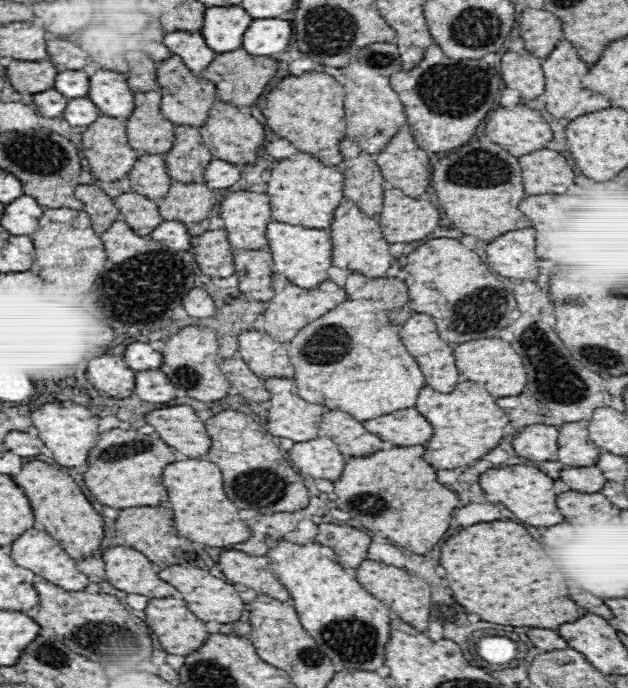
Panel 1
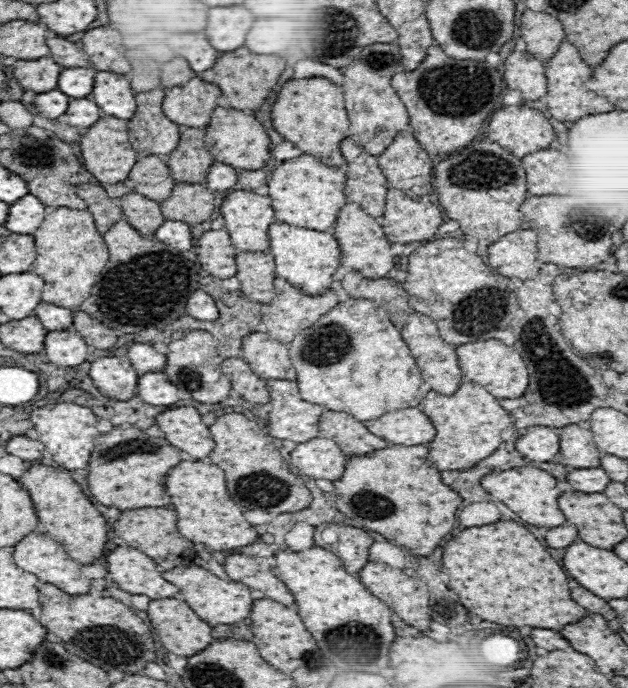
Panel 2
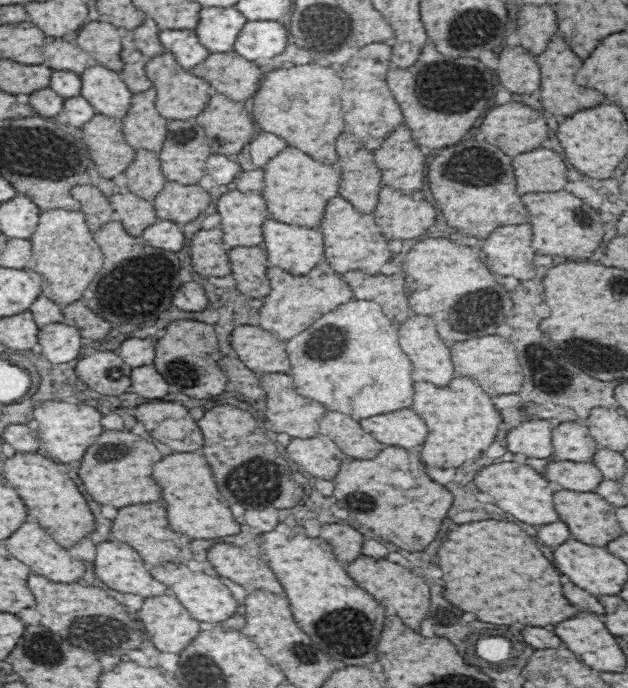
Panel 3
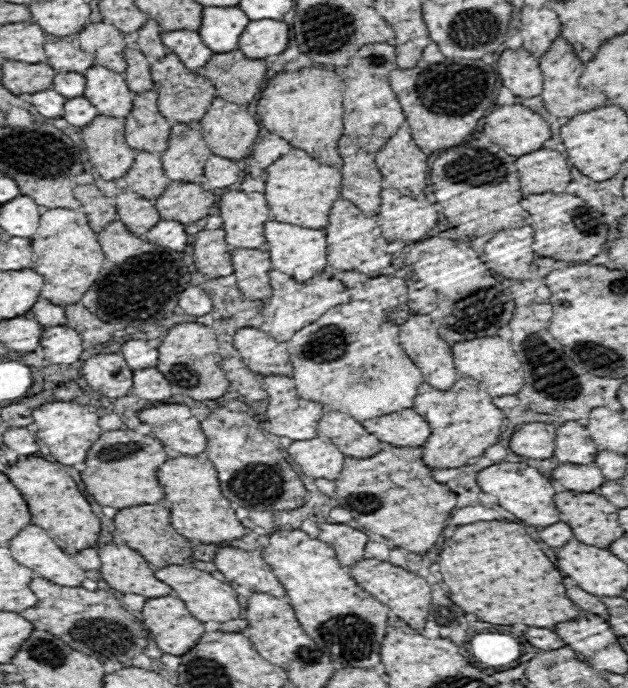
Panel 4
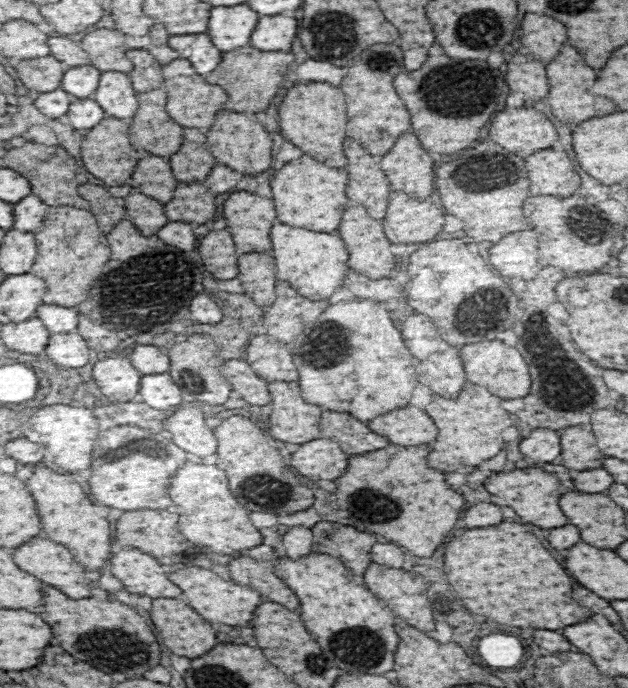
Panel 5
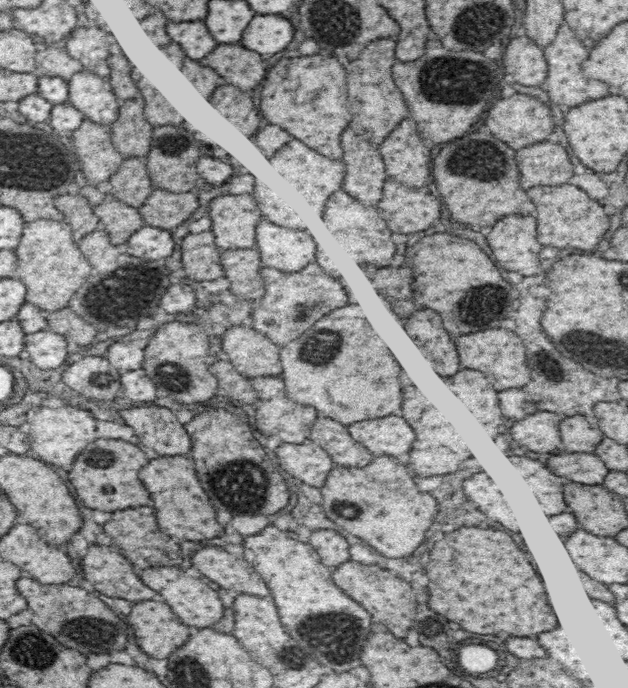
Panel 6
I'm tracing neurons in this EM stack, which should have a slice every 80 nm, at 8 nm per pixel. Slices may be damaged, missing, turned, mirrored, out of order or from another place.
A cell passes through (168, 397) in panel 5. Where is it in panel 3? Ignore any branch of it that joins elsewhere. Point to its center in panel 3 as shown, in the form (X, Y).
(147, 382)

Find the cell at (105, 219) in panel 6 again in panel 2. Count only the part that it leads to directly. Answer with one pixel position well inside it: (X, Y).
(145, 215)

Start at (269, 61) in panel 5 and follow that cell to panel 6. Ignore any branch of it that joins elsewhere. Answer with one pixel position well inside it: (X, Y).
(236, 65)

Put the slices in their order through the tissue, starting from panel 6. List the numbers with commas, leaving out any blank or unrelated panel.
6, 3, 4, 1, 2, 5

